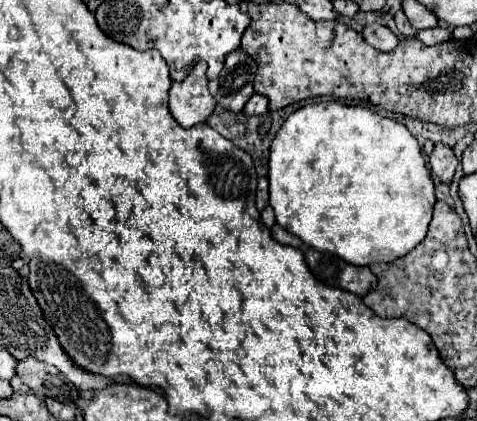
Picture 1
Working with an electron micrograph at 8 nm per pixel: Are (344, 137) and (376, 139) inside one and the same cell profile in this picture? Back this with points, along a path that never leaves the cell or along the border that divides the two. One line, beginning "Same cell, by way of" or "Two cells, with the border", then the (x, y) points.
Same cell, by way of (361, 140)

